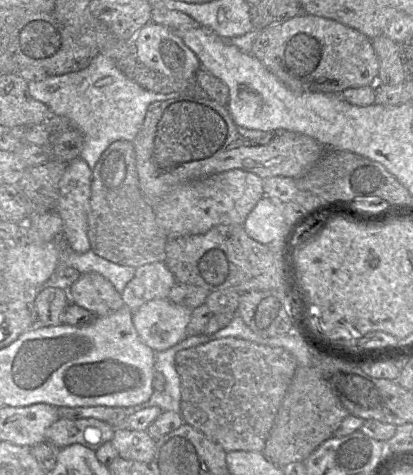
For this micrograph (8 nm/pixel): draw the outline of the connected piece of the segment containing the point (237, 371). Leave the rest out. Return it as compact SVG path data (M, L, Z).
M225 337L179 351L175 368L180 377L180 412L163 411L147 428L157 440L186 423L202 432L209 440L222 446L226 452L262 452L279 407L298 369L296 358L282 347L271 347L240 339Z

